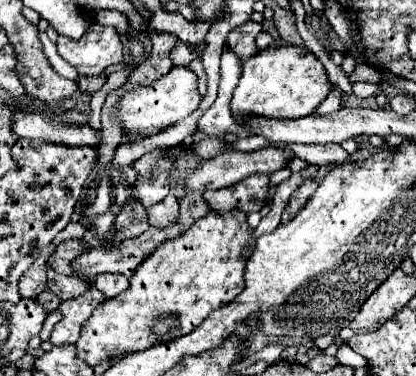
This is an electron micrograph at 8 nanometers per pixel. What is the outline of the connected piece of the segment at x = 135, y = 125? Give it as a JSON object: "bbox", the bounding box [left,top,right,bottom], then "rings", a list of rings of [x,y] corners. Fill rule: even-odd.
{"bbox":[119,67,203,141],"rings":[[[173,67],[163,79],[155,81],[149,87],[139,87],[131,93],[125,93],[119,101],[119,119],[123,123],[123,129],[131,131],[131,139],[127,141],[139,141],[139,137],[151,137],[177,121],[193,115],[203,101],[203,95],[199,93],[199,79],[197,75],[187,67]]]}

